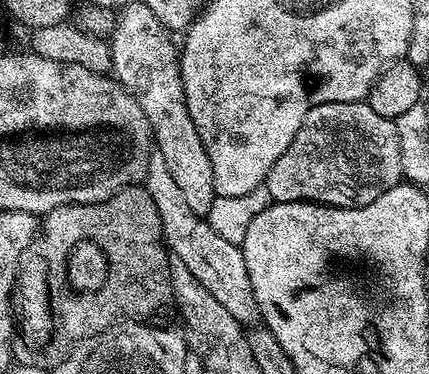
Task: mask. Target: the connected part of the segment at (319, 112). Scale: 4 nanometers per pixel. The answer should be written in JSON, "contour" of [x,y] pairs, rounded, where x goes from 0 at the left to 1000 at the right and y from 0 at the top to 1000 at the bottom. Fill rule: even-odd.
{"contour":[[[762,273],[734,283],[716,305],[716,316],[706,316],[678,390],[669,390],[669,401],[660,401],[660,412],[650,412],[650,433],[641,433],[641,444],[632,444],[613,500],[627,511],[629,537],[641,545],[711,535],[720,545],[765,545],[769,556],[844,556],[865,540],[874,540],[874,529],[883,529],[883,519],[902,519],[902,508],[911,508],[925,492],[937,489],[937,481],[930,358],[925,356],[923,329],[893,316],[886,305],[874,305],[858,273]]]}

